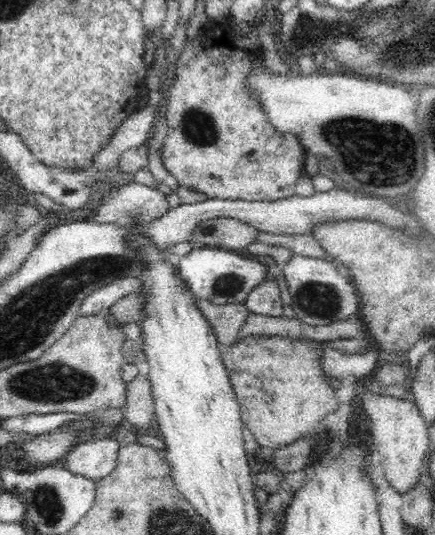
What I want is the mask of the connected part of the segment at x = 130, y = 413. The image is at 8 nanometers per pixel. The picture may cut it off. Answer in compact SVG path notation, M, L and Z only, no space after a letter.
M137 375L126 388L126 400L123 406L125 422L134 432L149 430L154 416L154 399L149 380Z

